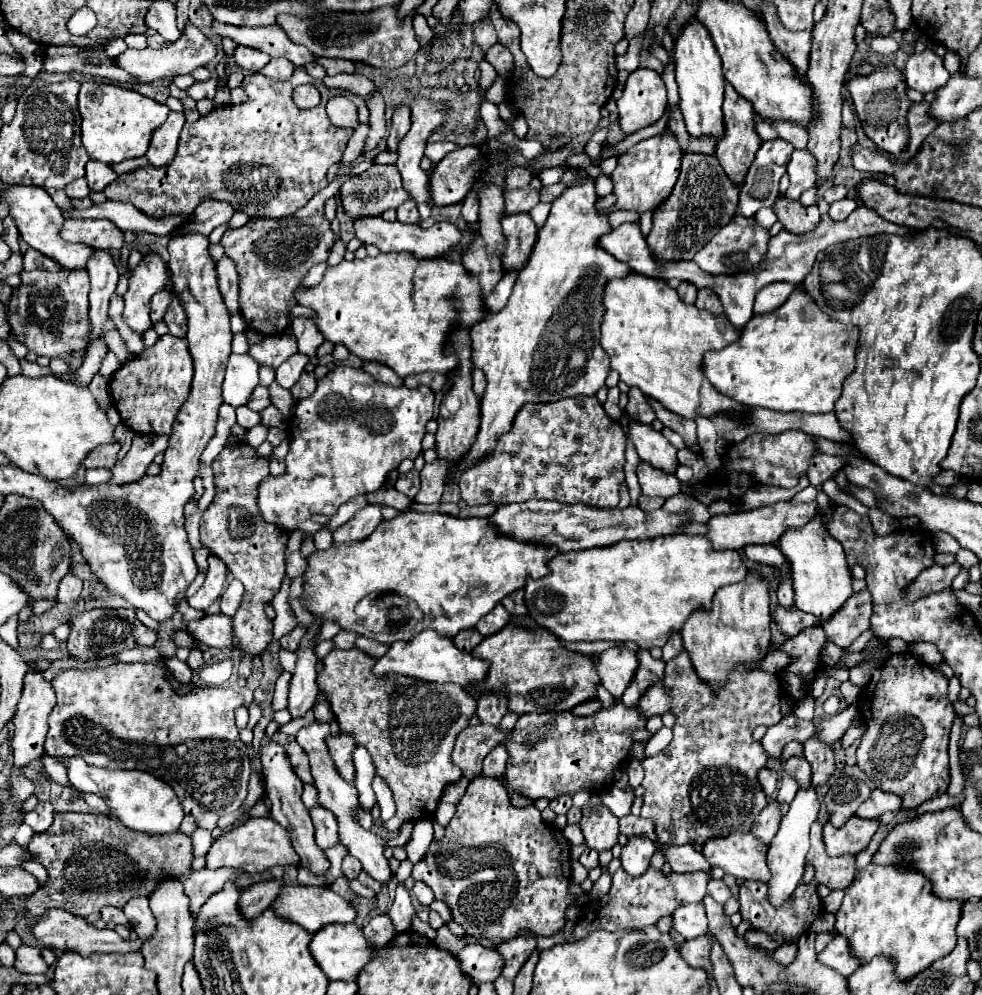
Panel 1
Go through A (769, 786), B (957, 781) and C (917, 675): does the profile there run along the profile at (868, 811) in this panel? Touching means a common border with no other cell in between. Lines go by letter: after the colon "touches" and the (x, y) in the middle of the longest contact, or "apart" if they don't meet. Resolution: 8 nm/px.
A: apart
B: apart
C: touches (892, 792)

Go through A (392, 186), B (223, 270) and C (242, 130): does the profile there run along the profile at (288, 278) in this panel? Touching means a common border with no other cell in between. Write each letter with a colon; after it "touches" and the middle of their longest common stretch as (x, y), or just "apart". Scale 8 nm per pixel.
A: touches (354, 176)
B: touches (238, 279)
C: touches (297, 209)

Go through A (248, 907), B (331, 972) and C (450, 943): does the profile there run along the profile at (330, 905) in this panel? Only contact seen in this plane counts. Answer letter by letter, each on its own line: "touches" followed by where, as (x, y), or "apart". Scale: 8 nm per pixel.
A: touches (278, 896)
B: touches (332, 924)
C: apart

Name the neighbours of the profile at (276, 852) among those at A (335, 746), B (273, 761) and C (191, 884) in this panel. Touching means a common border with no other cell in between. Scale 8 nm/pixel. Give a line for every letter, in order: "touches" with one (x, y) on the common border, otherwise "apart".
A: apart
B: touches (289, 836)
C: touches (224, 867)

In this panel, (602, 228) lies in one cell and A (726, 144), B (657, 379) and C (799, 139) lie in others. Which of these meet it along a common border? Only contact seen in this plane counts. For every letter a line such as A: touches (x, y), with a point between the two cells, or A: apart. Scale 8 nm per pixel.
A: apart
B: touches (603, 317)
C: apart

